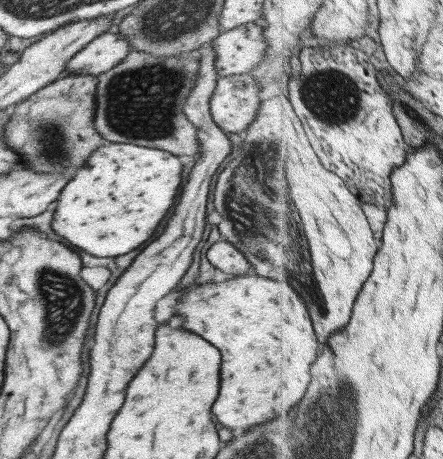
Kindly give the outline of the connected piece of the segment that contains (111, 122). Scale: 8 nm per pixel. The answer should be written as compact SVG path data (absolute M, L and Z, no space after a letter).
M197 48L191 52L184 52L171 57L131 51L119 65L115 65L109 71L97 76L93 119L95 131L105 141L111 141L111 143L127 141L131 145L161 149L161 151L167 151L167 153L173 153L179 157L196 156L198 153L197 134L187 118L183 116L182 105L189 95L189 91L195 85L199 59L201 59L201 55Z

